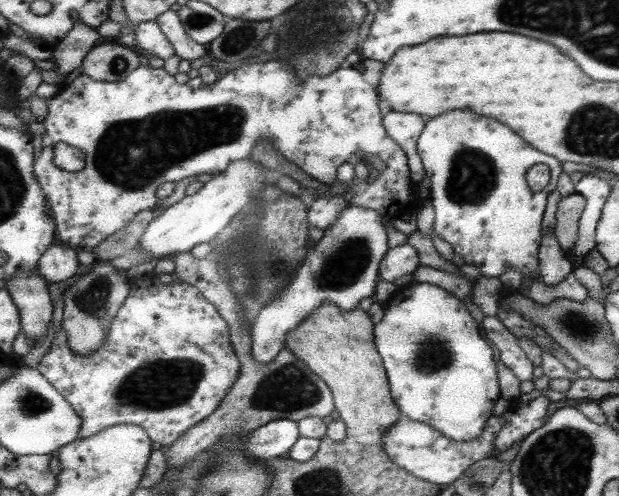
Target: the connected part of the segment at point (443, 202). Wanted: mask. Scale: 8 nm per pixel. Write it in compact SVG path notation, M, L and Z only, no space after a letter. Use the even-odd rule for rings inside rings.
M447 112L443 116L437 116L433 120L428 120L426 131L422 135L422 139L419 141L419 153L422 156L422 160L426 165L426 173L432 180L431 185L431 198L435 202L437 211L437 223L436 232L445 240L449 241L454 247L456 254L461 254L465 260L466 270L473 272L474 270L481 270L483 276L496 276L499 277L507 268L516 268L523 274L523 278L530 276L531 280L540 280L541 272L539 272L539 247L542 240L541 235L541 223L543 219L543 213L545 212L545 206L547 204L547 198L549 193L557 188L557 180L559 179L562 171L562 164L554 157L548 156L538 149L532 148L530 141L523 140L521 136L517 136L509 126L501 124L499 120L495 118L487 118L487 116L481 116L481 114L475 114L475 112ZM543 164L550 169L550 179L547 186L539 192L531 192L530 184L526 180L531 166Z

